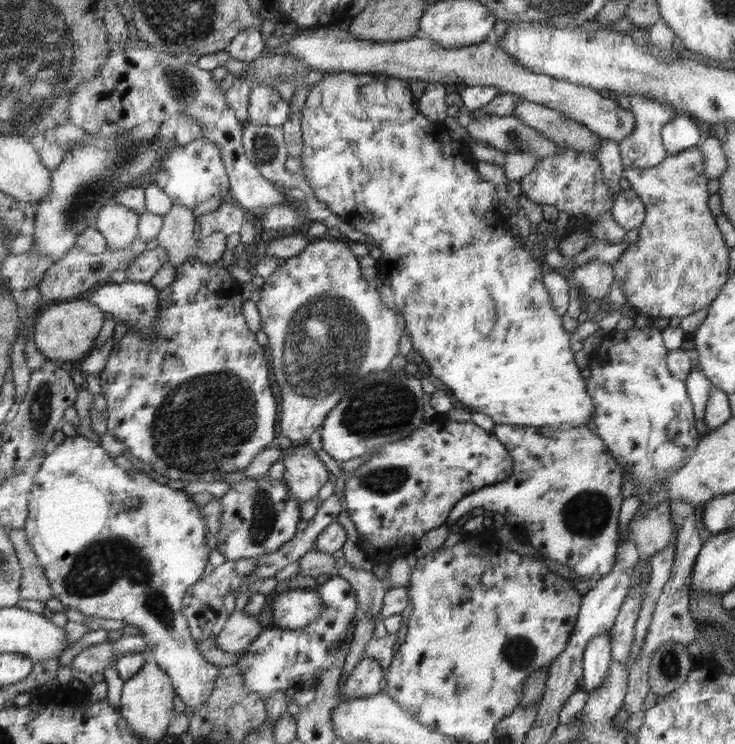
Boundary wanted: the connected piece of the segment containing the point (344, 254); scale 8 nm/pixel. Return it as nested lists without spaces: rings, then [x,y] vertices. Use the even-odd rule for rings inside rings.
[[[324,237],[311,239],[300,254],[290,255],[288,259],[285,259],[283,266],[277,267],[270,276],[265,278],[264,284],[260,290],[262,293],[261,299],[256,303],[256,306],[261,316],[261,334],[267,342],[267,347],[270,348],[270,356],[273,357],[273,373],[276,389],[279,391],[279,396],[282,399],[280,432],[282,432],[283,436],[289,438],[293,445],[304,445],[306,438],[308,438],[312,432],[316,432],[316,430],[320,428],[320,424],[325,422],[326,418],[328,418],[328,413],[341,402],[345,392],[352,388],[354,382],[364,378],[368,372],[387,369],[394,359],[394,356],[399,354],[398,340],[400,340],[402,330],[404,330],[405,317],[396,316],[396,311],[390,309],[389,306],[385,304],[381,292],[376,292],[374,286],[370,286],[370,283],[374,282],[366,282],[366,280],[360,276],[358,258],[350,252],[350,248],[348,248],[344,242],[338,242],[336,239]]]

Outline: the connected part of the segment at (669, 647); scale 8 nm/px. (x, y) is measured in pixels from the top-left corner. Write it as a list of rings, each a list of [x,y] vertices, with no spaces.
[[[678,642],[660,644],[650,660],[648,682],[650,692],[658,697],[677,690],[686,682],[688,673],[696,664],[687,645]]]

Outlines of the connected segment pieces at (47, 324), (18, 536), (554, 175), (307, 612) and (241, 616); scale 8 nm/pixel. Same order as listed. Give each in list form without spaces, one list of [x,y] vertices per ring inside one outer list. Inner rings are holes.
[[[88,298],[50,304],[41,310],[34,322],[33,338],[36,348],[46,357],[46,360],[76,365],[80,362],[80,358],[84,358],[92,350],[94,338],[98,336],[102,322],[104,322],[104,312]]]
[[[9,528],[10,540],[17,549],[19,560],[23,566],[23,580],[21,588],[22,600],[37,600],[46,603],[54,597],[50,582],[46,578],[44,568],[38,563],[32,546],[28,544],[24,528]]]
[[[561,148],[560,152],[546,156],[534,170],[519,180],[520,193],[536,204],[554,206],[566,215],[594,220],[612,206],[612,192],[606,186],[601,164],[590,154]]]
[[[297,589],[284,592],[282,595],[273,594],[274,607],[272,625],[279,629],[301,630],[312,625],[320,616],[323,607],[323,598],[314,590]]]
[[[238,610],[232,611],[224,629],[217,635],[217,646],[226,652],[242,652],[252,642],[257,640],[257,637],[265,630],[270,628],[272,625],[268,627],[262,626],[259,620],[259,616],[249,616],[246,611]]]

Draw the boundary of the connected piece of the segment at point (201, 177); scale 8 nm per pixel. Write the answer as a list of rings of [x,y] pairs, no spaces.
[[[201,137],[170,150],[170,155],[162,160],[160,170],[156,173],[156,184],[164,190],[175,205],[194,209],[212,196],[221,199],[227,197],[229,173],[226,172],[220,149]]]

